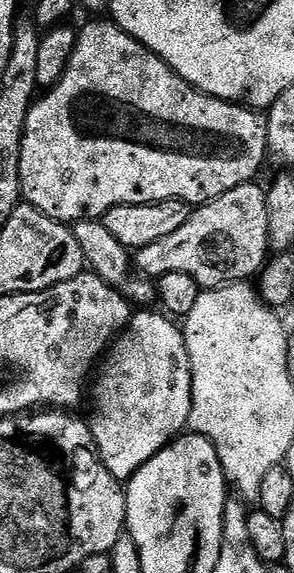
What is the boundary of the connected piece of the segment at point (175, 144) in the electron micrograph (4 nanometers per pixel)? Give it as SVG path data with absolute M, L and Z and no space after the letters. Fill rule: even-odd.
M94 17L86 28L78 31L76 49L68 61L64 77L60 77L55 87L49 88L41 97L35 98L30 107L26 118L24 141L20 149L20 185L23 200L40 209L40 213L61 223L73 225L82 219L101 220L102 216L108 213L108 209L116 209L116 205L140 205L169 199L201 205L228 193L228 189L236 189L240 185L257 180L262 162L266 163L268 159L267 120L257 110L245 105L227 103L225 99L217 99L214 95L205 95L204 92L197 91L188 81L178 76L160 56L152 53L140 41L136 41L136 37L124 33L124 29L120 29L120 25L113 19L98 18L102 17Z

